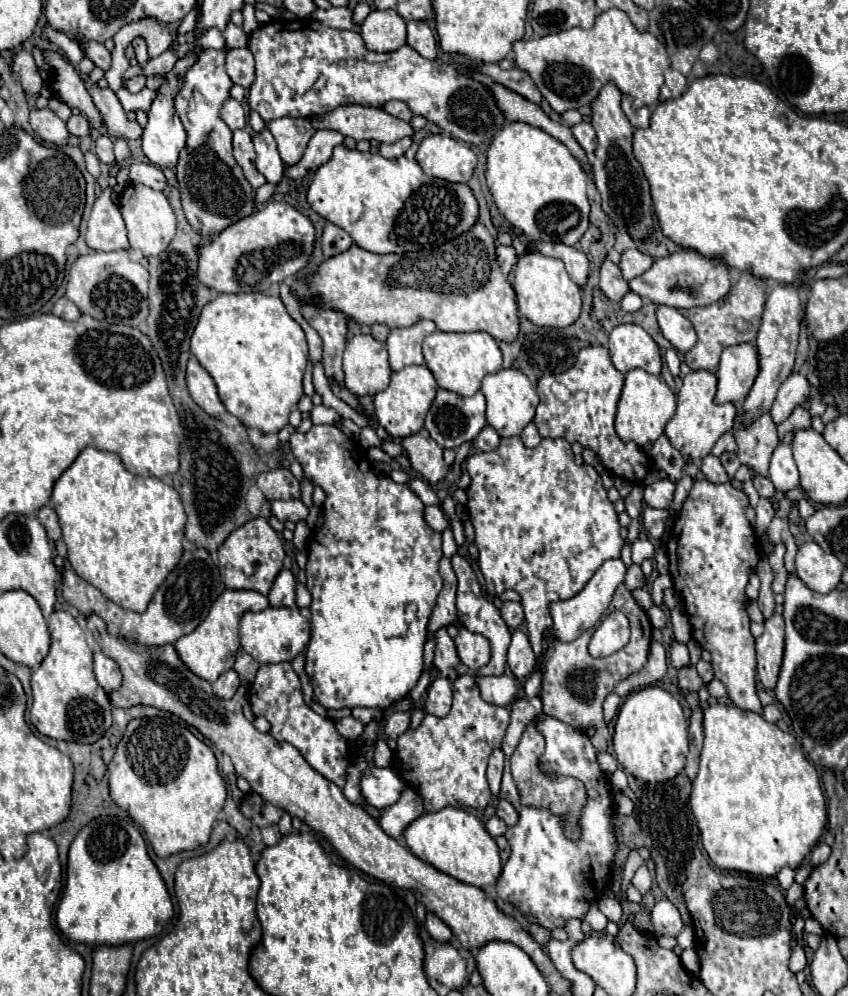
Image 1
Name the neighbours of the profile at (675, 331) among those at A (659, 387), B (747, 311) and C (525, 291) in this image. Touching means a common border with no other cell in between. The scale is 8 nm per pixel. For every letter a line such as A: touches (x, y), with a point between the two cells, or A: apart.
A: apart
B: touches (695, 333)
C: apart

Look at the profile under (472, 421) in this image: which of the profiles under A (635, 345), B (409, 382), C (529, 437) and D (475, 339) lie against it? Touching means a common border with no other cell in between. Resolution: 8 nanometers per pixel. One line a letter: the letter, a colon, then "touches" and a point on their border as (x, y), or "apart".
A: apart
B: touches (429, 406)
C: apart
D: touches (458, 393)

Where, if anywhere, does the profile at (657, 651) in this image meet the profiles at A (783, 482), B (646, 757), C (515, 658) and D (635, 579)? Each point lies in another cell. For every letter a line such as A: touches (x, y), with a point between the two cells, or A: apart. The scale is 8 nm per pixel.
A: apart
B: touches (640, 688)
C: apart
D: apart

